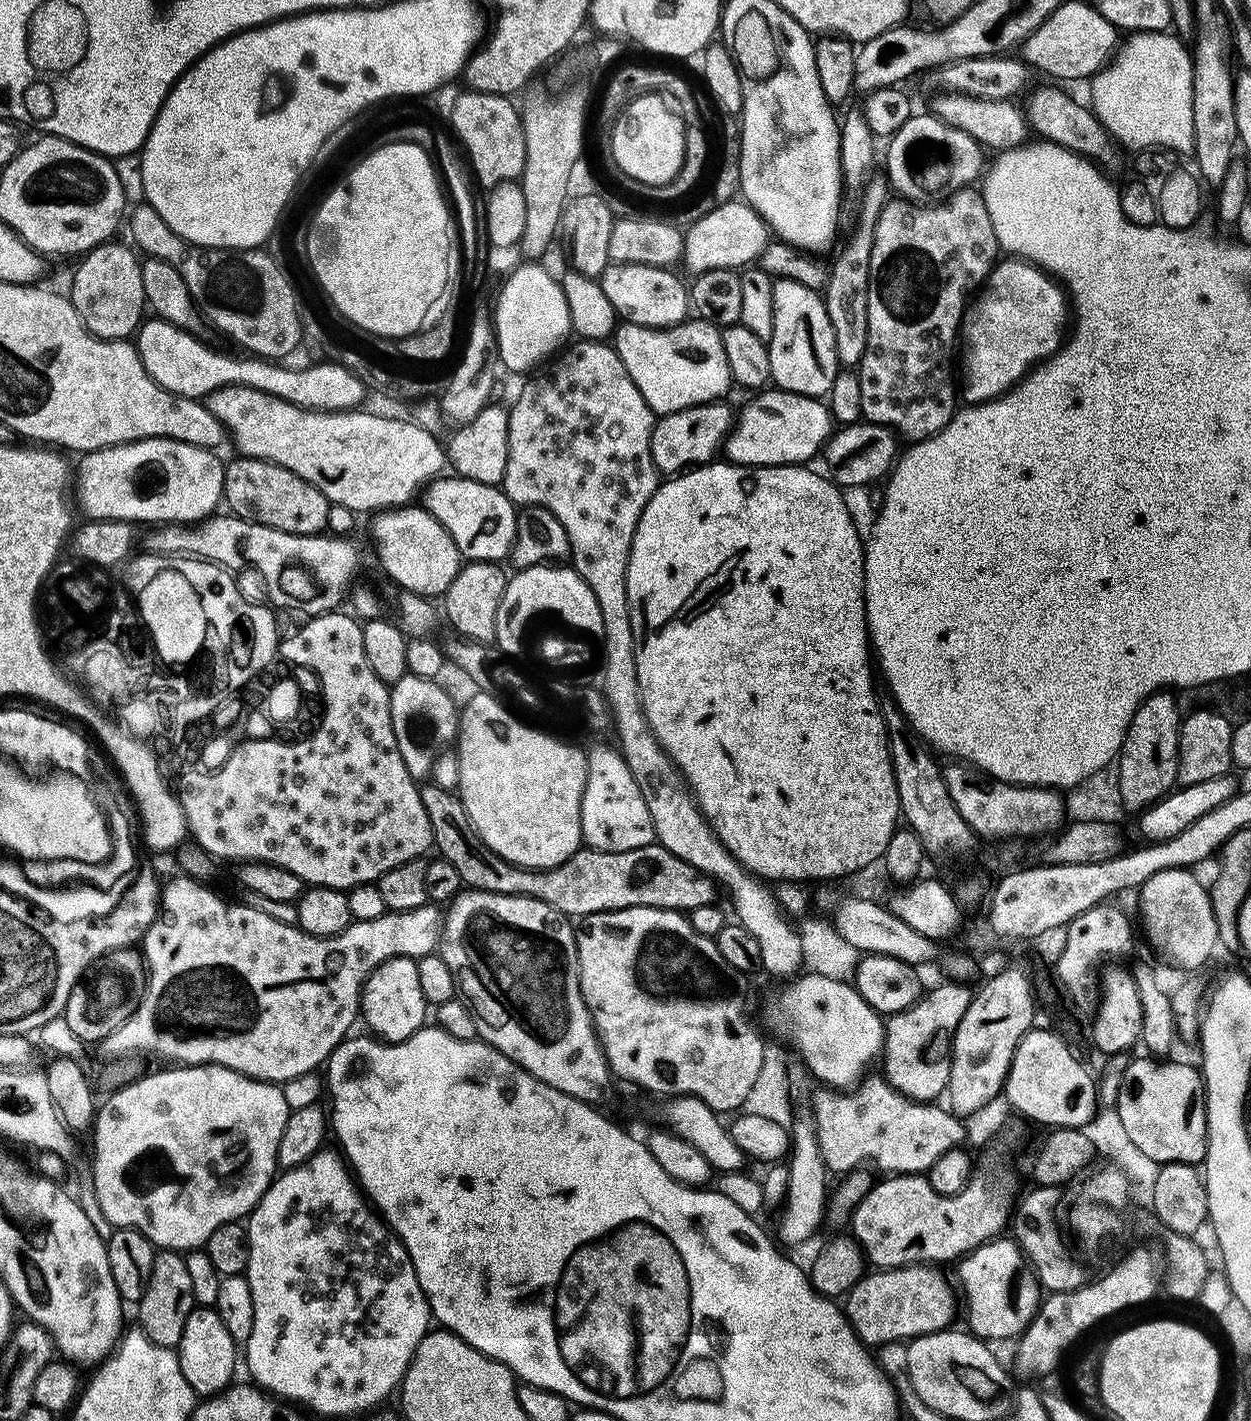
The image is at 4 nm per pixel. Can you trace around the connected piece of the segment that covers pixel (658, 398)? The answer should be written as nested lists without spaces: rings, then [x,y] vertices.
[[[689,318],[673,328],[647,328],[624,322],[615,330],[614,347],[622,358],[622,366],[630,370],[630,378],[634,378],[634,386],[642,390],[642,398],[646,398],[650,410],[656,413],[657,417],[678,414],[694,406],[723,401],[727,397],[724,395],[734,388],[730,362],[726,362],[723,331],[701,318]]]

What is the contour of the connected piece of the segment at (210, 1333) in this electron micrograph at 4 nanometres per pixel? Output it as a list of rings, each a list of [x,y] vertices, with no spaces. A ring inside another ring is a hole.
[[[196,1307],[186,1322],[186,1331],[182,1334],[179,1346],[182,1374],[186,1374],[186,1382],[196,1392],[197,1397],[211,1398],[221,1396],[233,1387],[236,1376],[236,1352],[238,1345],[230,1338],[230,1330],[226,1330],[226,1322],[222,1322],[215,1307]]]

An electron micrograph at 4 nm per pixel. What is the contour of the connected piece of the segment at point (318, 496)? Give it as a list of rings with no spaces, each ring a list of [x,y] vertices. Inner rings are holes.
[[[236,458],[233,464],[229,463],[224,469],[224,500],[229,504],[231,515],[240,516],[243,520],[252,520],[255,524],[270,526],[274,530],[282,530],[286,534],[298,534],[299,536],[318,536],[329,531],[328,519],[334,513],[334,505],[310,482],[298,478],[290,470],[286,470],[277,464],[271,464],[269,460],[254,460],[251,458]]]

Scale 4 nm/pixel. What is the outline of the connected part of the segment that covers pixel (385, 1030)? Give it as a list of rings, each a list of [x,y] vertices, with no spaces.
[[[411,957],[392,959],[376,969],[364,985],[361,1001],[363,1021],[366,1020],[369,1031],[385,1043],[401,1044],[408,1041],[427,1023],[426,1014],[430,1006],[425,1001],[422,986],[419,985],[418,962]]]

